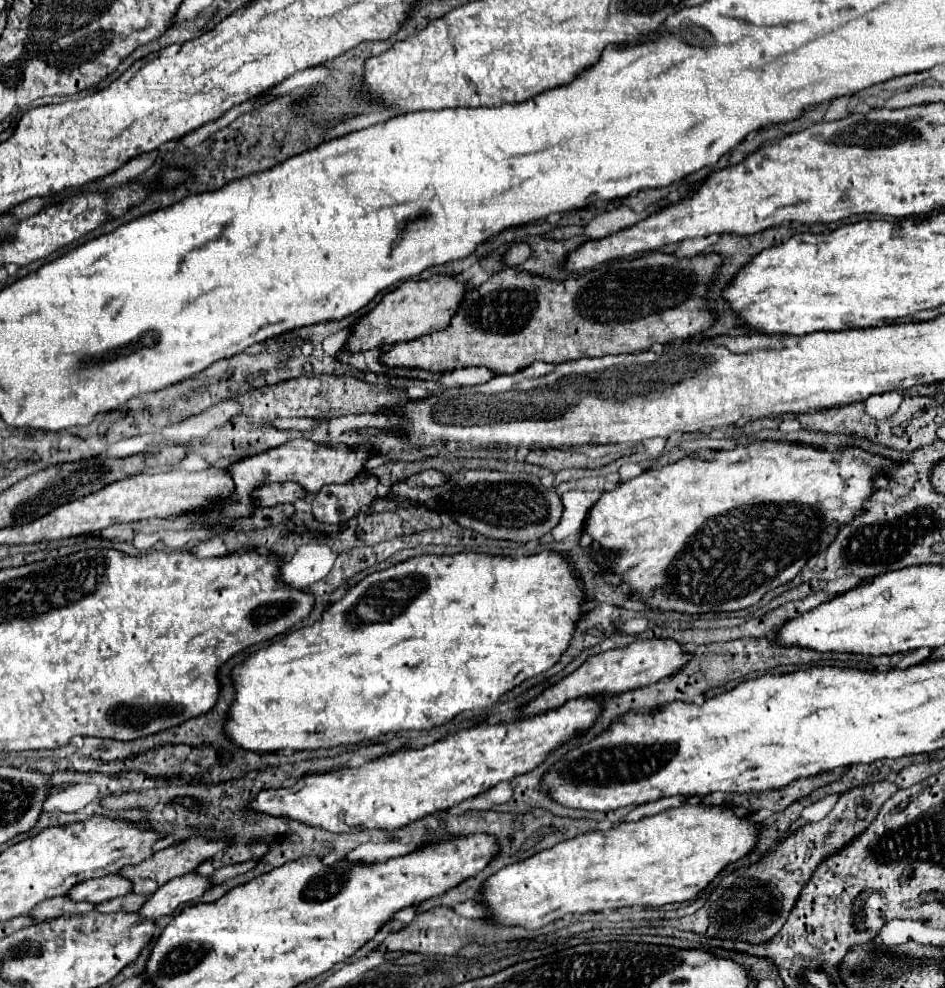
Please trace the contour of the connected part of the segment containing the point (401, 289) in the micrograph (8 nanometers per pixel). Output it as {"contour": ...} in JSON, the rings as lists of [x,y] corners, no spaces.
{"contour":[[[433,275],[425,281],[405,281],[397,289],[385,293],[383,299],[367,315],[357,319],[343,347],[349,353],[385,349],[387,345],[411,341],[431,331],[439,331],[451,321],[451,315],[457,311],[459,299],[463,299],[465,291],[467,285],[455,281],[451,275]]]}

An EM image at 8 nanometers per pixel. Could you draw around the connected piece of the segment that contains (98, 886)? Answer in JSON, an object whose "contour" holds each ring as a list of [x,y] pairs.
{"contour":[[[107,875],[99,879],[87,879],[71,887],[67,897],[71,901],[87,901],[87,903],[103,903],[115,897],[123,897],[131,893],[131,881],[123,881],[121,875]]]}

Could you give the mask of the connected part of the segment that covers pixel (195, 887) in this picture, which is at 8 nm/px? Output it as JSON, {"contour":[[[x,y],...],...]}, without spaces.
{"contour":[[[189,873],[183,877],[175,877],[169,883],[165,883],[163,887],[159,887],[149,901],[143,903],[143,907],[139,909],[139,915],[151,921],[157,921],[161,917],[171,915],[179,905],[183,903],[191,903],[193,899],[201,897],[207,889],[211,887],[207,877]]]}

